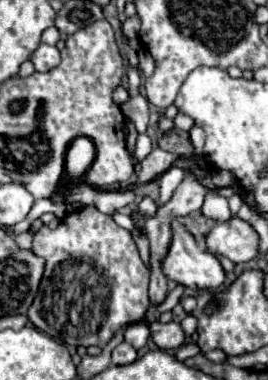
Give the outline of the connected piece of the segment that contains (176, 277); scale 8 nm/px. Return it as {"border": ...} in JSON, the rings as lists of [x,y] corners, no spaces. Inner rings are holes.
{"border":[[[174,221],[174,243],[170,245],[170,255],[166,255],[166,263],[162,263],[162,267],[166,267],[168,279],[188,289],[218,289],[226,281],[226,273],[220,261],[208,251],[204,251],[180,221]]]}

